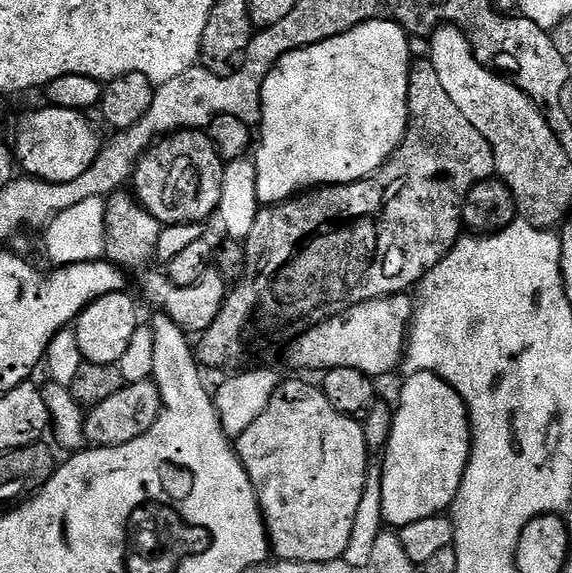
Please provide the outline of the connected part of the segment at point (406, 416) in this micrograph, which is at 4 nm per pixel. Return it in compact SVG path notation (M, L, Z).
M409 373L403 379L400 406L395 406L388 448L382 453L384 474L378 477L382 487L381 515L392 527L439 517L451 510L474 453L470 409L468 413L462 394L433 373Z

